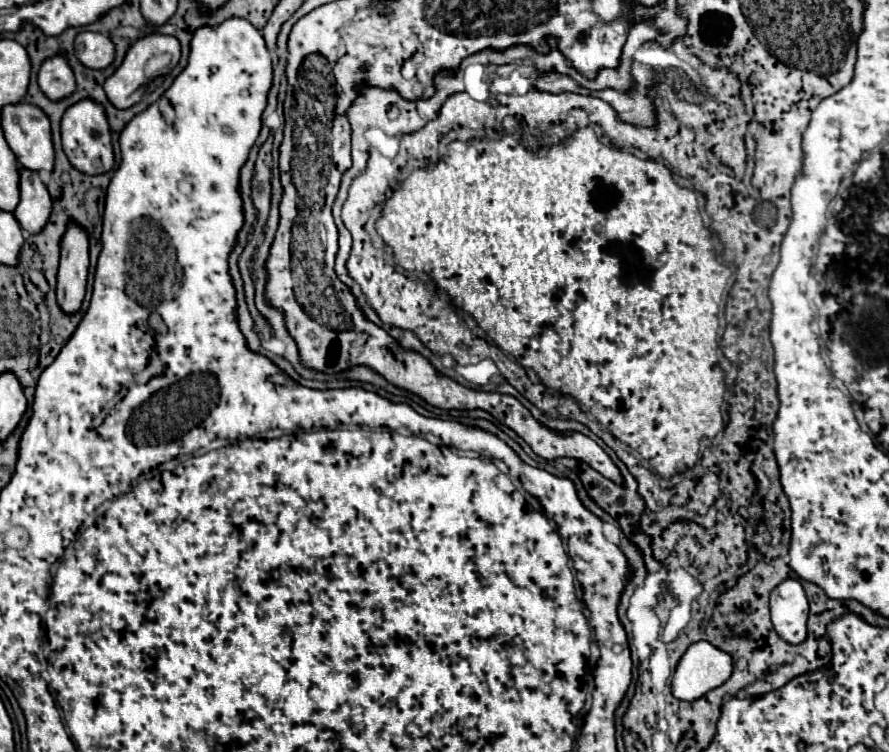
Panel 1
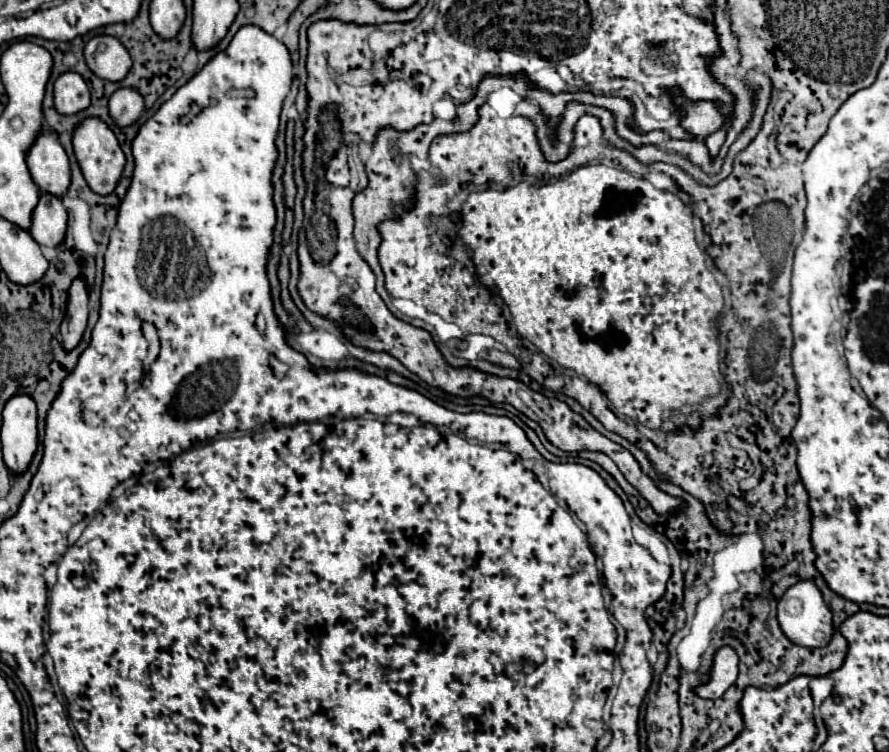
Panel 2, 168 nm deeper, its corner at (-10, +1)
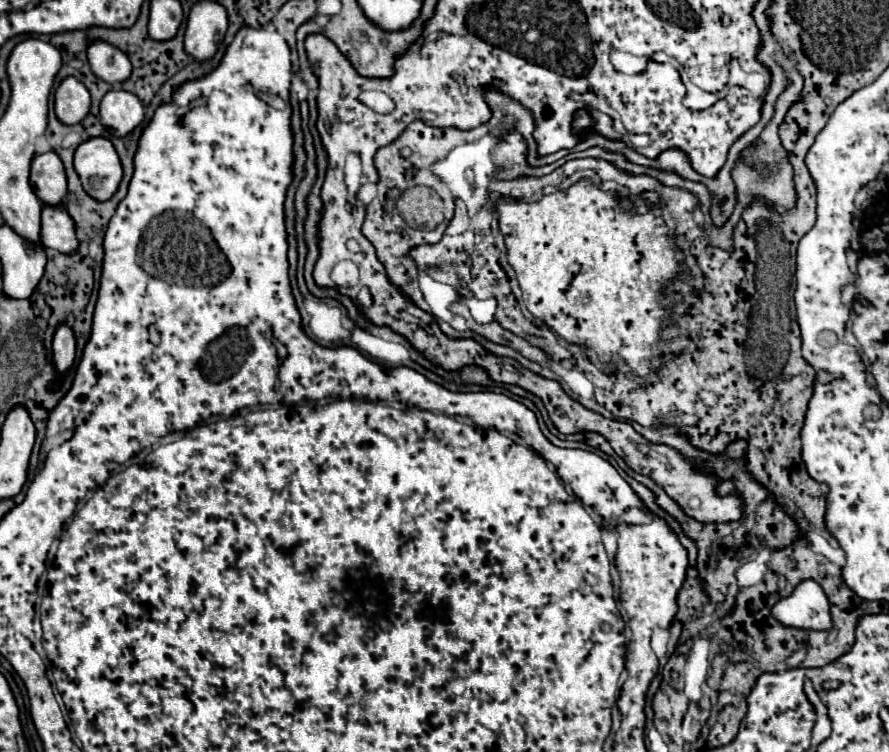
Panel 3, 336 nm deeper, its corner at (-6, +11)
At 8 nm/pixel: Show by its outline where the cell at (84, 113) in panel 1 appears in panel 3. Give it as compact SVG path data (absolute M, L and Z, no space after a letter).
M97 136L81 142L75 150L75 170L83 188L95 200L109 200L123 178L121 162L109 138Z

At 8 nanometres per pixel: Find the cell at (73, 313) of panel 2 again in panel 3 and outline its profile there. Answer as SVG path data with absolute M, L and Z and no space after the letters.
M63 322L59 324L53 338L53 362L59 376L63 376L73 366L73 360L75 360L75 336L71 326Z

